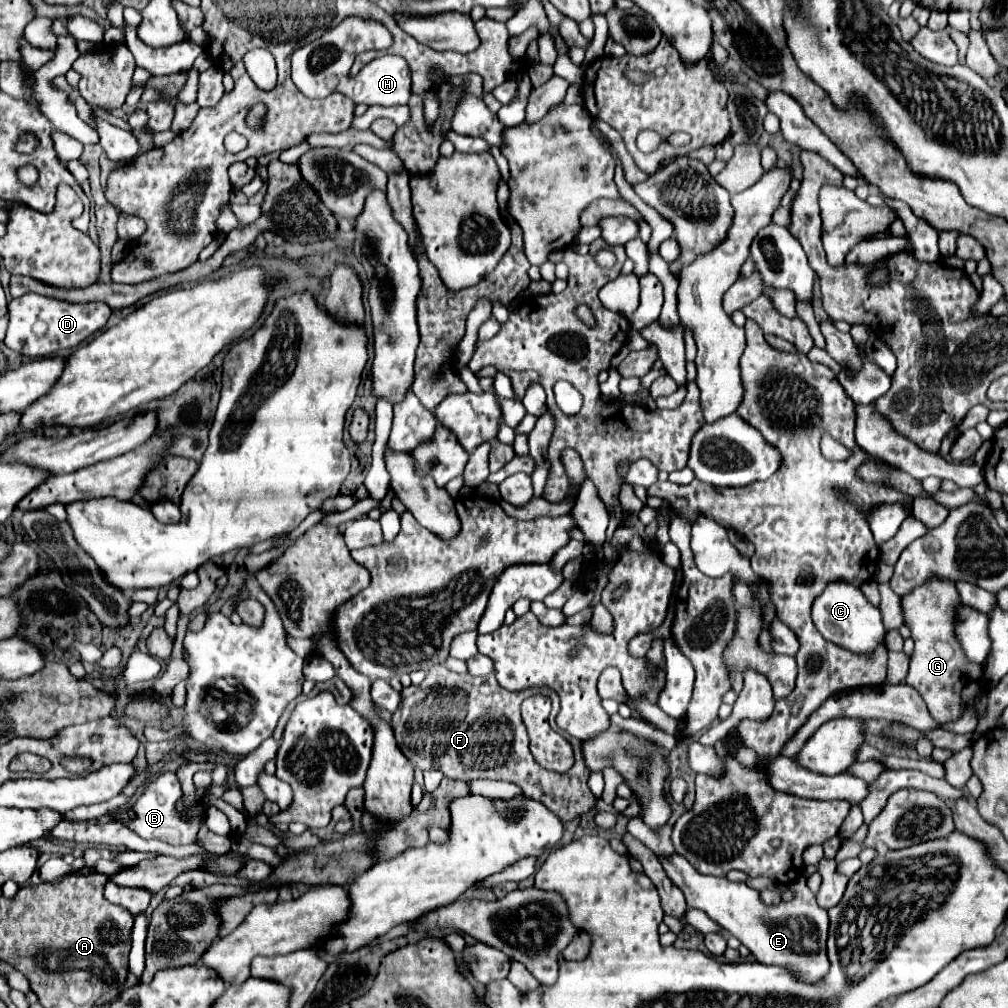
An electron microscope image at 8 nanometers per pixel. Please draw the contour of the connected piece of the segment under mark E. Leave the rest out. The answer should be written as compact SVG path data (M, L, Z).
M673 855L669 859L661 859L663 869L667 871L669 879L675 881L675 885L683 891L687 905L705 911L715 923L719 923L729 935L735 935L753 955L759 963L765 965L781 965L787 967L791 971L791 975L803 983L819 983L827 971L829 971L829 959L827 959L827 931L829 931L829 917L827 911L823 907L817 905L815 895L809 891L809 887L805 885L805 877L797 879L791 885L791 891L795 893L795 897L787 903L777 903L777 905L763 905L759 901L759 893L751 887L747 887L741 881L729 881L723 877L711 877L711 875L701 875L699 871L695 871L695 867L691 867L691 863L687 863L687 859L683 859L681 855Z

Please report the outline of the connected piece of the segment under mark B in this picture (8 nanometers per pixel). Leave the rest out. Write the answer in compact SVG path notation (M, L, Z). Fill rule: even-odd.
M165 771L161 773L157 779L153 779L151 783L145 785L143 793L139 795L139 799L131 805L133 817L123 821L123 825L127 829L131 829L133 833L137 833L141 839L159 839L165 841L169 845L187 845L187 843L195 843L197 839L197 831L199 831L199 819L201 819L201 805L193 807L193 823L185 823L181 821L181 817L175 811L175 803L181 799L181 785L175 773Z

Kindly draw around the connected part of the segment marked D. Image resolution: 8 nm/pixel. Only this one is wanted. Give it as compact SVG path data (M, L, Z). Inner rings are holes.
M25 293L19 299L9 303L9 329L5 345L13 351L19 351L27 357L49 357L61 349L75 349L81 341L91 337L95 331L101 331L111 315L109 305L105 303L69 303L37 293ZM37 325L45 327L43 333L37 333Z

